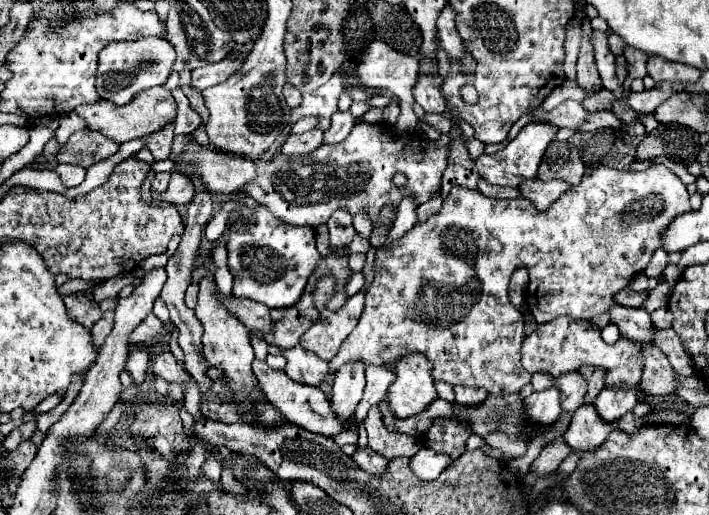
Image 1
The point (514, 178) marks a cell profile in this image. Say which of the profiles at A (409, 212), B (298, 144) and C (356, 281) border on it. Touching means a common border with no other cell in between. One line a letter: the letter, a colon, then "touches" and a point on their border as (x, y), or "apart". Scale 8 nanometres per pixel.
A: apart
B: apart
C: apart

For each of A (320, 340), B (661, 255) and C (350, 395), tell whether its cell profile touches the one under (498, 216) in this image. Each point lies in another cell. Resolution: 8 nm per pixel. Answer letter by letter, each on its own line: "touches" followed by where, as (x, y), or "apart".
A: touches (353, 328)
B: touches (650, 258)
C: touches (350, 361)

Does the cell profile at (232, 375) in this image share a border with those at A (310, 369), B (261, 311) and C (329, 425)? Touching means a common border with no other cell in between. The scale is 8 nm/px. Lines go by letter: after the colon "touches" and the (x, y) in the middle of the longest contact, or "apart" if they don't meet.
A: apart
B: touches (234, 315)
C: touches (264, 393)

